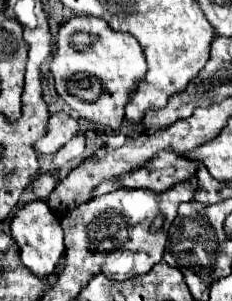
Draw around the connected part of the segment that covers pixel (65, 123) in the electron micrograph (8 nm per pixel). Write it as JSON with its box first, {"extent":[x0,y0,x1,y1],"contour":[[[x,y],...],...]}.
{"extent":[35,115,79,155],"contour":[[[53,115],[49,119],[47,135],[35,143],[35,151],[39,155],[57,153],[77,133],[79,133],[79,119],[75,119],[71,115]]]}

